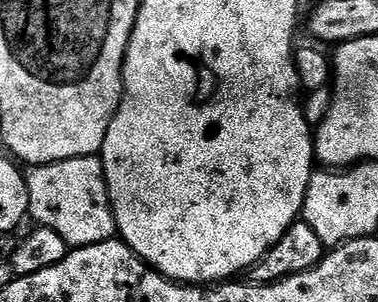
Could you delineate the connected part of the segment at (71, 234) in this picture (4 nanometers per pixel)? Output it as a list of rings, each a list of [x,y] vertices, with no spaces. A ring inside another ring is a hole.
[[[99,156],[90,158],[74,158],[73,160],[61,160],[53,164],[45,164],[44,166],[32,166],[26,171],[27,191],[29,192],[29,218],[32,223],[44,226],[45,228],[53,228],[53,232],[57,232],[57,236],[61,236],[61,240],[65,240],[68,247],[78,248],[80,246],[92,246],[93,244],[101,244],[102,242],[110,242],[116,237],[115,214],[111,211],[111,197],[107,191],[107,177],[103,171],[103,159]]]

